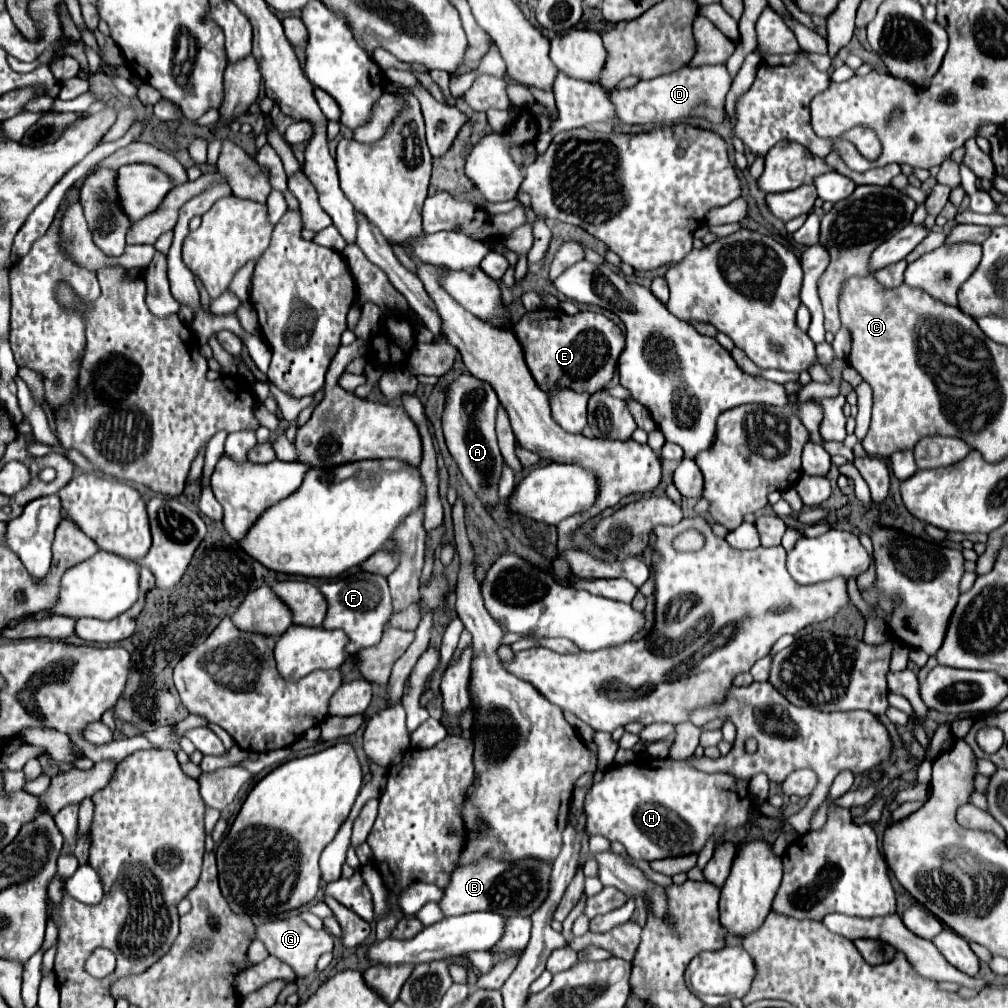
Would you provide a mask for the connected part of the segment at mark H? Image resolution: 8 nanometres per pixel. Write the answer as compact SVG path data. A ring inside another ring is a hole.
M646 758L630 764L610 766L602 780L598 780L584 800L586 830L588 834L606 836L610 842L618 840L634 860L662 860L700 854L710 838L722 838L726 830L738 828L748 822L752 800L750 800L750 778L736 778L732 774L706 774L686 762L672 758Z

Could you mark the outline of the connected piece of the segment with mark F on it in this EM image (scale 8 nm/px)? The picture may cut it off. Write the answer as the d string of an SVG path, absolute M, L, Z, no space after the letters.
M360 570L354 574L342 576L338 580L324 582L320 586L320 592L324 592L328 600L328 614L322 626L328 630L340 628L346 632L346 636L350 638L350 644L346 648L348 654L356 654L380 642L384 626L392 616L392 598L390 598L390 588L384 576Z

